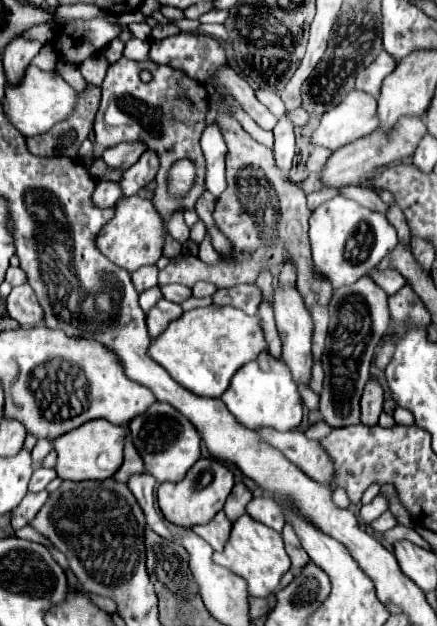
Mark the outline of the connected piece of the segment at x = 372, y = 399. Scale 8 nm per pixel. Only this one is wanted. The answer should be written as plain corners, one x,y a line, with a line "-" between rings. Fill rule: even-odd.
369,377
363,397
361,397
361,423
377,425
381,411
383,411
383,387
377,379

